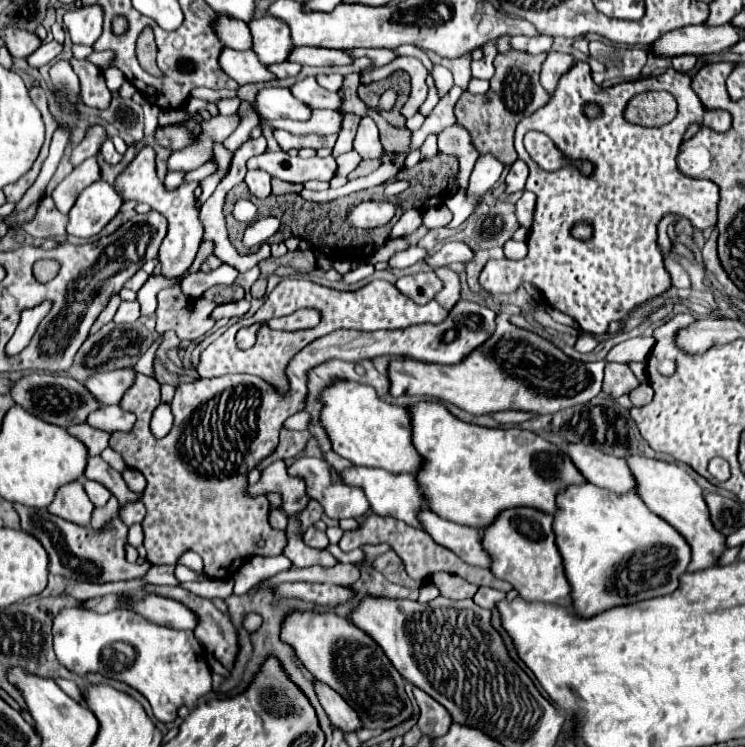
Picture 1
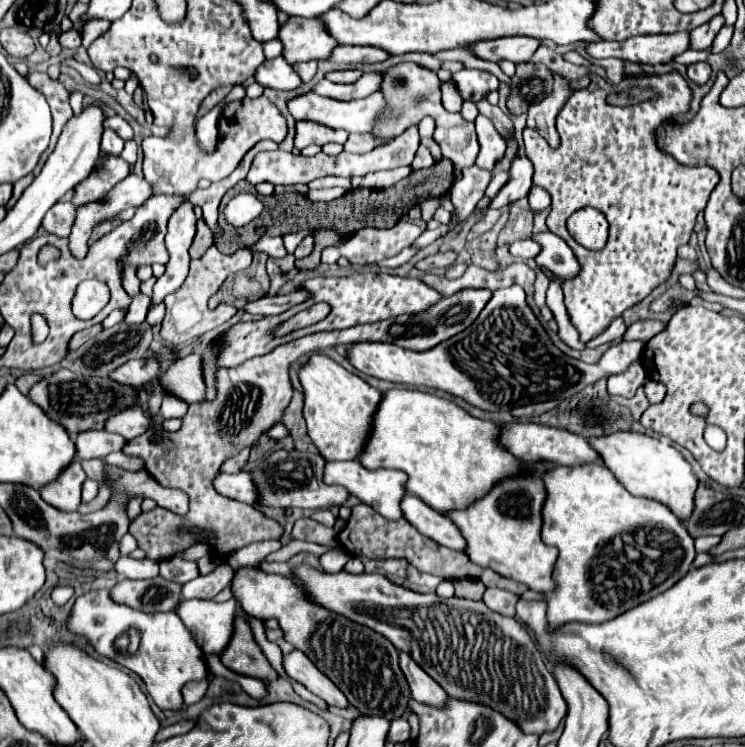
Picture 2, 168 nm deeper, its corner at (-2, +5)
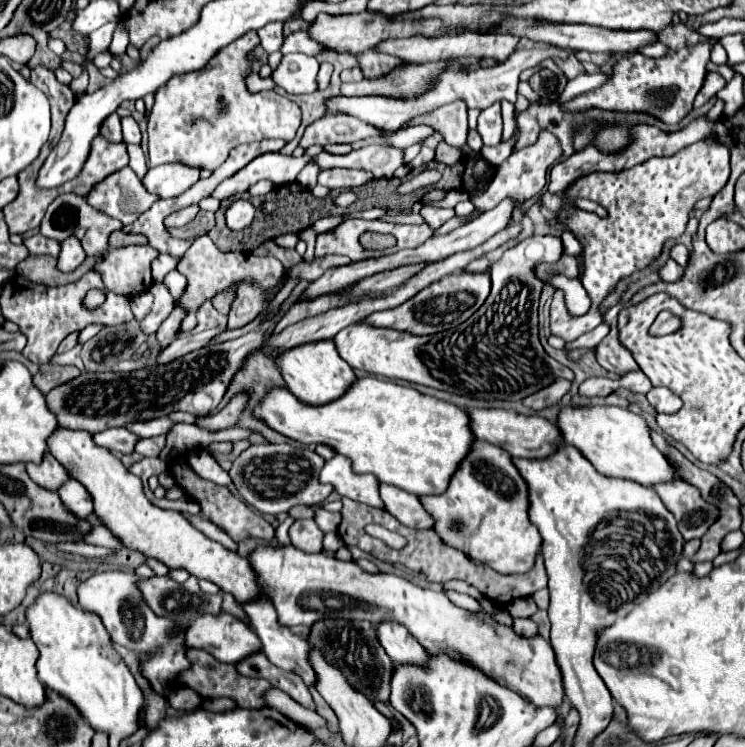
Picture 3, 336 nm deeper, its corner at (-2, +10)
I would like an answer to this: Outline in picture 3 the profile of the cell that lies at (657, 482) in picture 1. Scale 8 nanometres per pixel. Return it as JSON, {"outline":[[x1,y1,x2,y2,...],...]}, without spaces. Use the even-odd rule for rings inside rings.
{"outline":[[562,407,558,415,558,427,562,431,562,437,568,445,574,445,584,453,584,457,602,473,608,477,618,479,630,479,634,483,640,483,644,487,654,487,658,483,670,483,676,481,676,469,672,469,672,463,660,453,660,449,654,445,650,437,648,423,622,407]]}

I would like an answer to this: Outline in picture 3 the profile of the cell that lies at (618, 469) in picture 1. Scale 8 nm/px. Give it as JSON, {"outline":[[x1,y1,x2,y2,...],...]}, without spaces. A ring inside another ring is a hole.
{"outline":[[468,409,468,413,470,413,470,427,474,437,492,443,496,447,502,447,512,457,544,459,564,443,560,429,540,415,520,415,504,409]]}

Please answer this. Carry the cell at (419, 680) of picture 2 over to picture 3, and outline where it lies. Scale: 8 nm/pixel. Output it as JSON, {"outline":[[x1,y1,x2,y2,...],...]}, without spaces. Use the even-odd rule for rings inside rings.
{"outline":[[386,621,378,625,378,637,384,645,388,657,398,665,428,665,428,653,424,647,400,625,394,621]]}

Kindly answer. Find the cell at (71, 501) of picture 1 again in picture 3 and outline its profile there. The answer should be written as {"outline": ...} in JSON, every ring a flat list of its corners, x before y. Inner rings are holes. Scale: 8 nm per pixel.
{"outline":[[46,453,40,465,26,465,26,471,34,483,48,491,58,491,64,485,64,481,70,479,66,467,62,467,50,453]]}

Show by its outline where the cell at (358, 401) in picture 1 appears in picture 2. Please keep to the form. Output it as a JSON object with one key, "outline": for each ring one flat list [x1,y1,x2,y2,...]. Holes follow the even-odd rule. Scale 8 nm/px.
{"outline":[[322,352,310,354,298,376,304,388,304,420,308,424,308,436,318,452,326,462,354,460,364,448,368,426,372,424,372,414,376,412,382,392]]}

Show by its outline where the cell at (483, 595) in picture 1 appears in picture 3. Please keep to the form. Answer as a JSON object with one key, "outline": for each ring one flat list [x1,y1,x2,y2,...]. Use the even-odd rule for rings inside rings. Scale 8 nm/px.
{"outline":[[514,617,512,621,514,621,512,627,516,629,516,633,520,633,520,635,524,635,524,637,530,637,530,635,536,635,536,633,538,633,538,627,536,627,536,623,534,623,532,619]]}

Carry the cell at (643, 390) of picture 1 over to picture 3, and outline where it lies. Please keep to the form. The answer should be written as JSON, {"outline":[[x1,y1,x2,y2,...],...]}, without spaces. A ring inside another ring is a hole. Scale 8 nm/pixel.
{"outline":[[654,387,648,393,648,401,650,405,658,411,658,413,676,413,682,407,680,397,676,397,670,389,666,387]]}

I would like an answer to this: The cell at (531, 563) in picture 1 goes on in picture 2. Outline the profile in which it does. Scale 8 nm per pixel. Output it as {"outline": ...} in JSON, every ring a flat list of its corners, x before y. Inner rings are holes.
{"outline":[[522,472,522,474,516,474,512,478,504,478,504,480,496,482,496,486,492,486,492,490,484,498,480,498,478,502,472,502,472,506,466,506,464,510,446,512,446,516,458,526,458,530,466,538,464,552,474,564,490,568,490,570,498,572,500,576,512,578,516,582,526,584,530,590,546,592,550,596,554,590,552,568,554,568,554,562,558,558,558,550,544,544,540,538,544,500,546,500,546,490,544,490,544,482,542,482,540,474,538,472]]}

